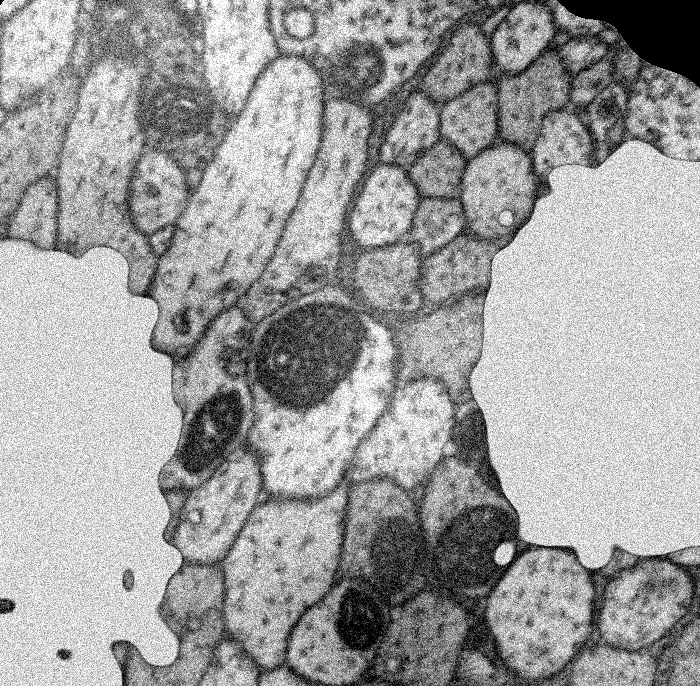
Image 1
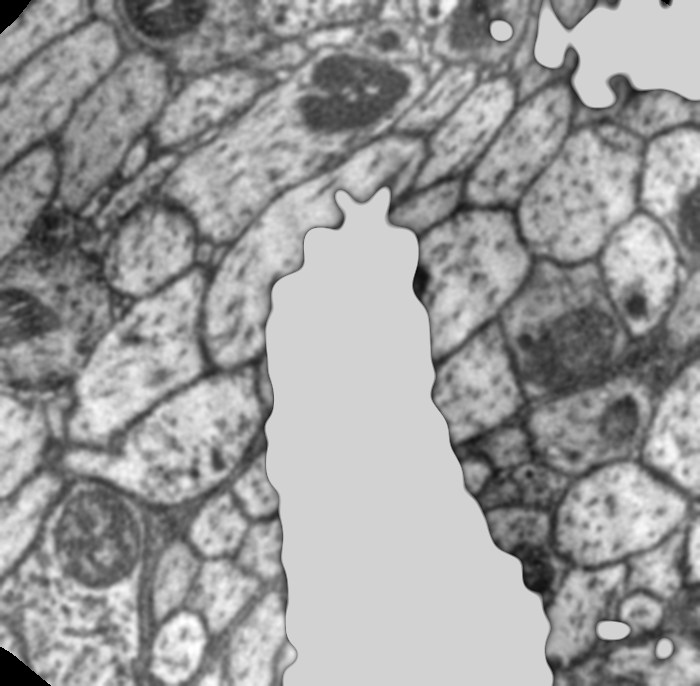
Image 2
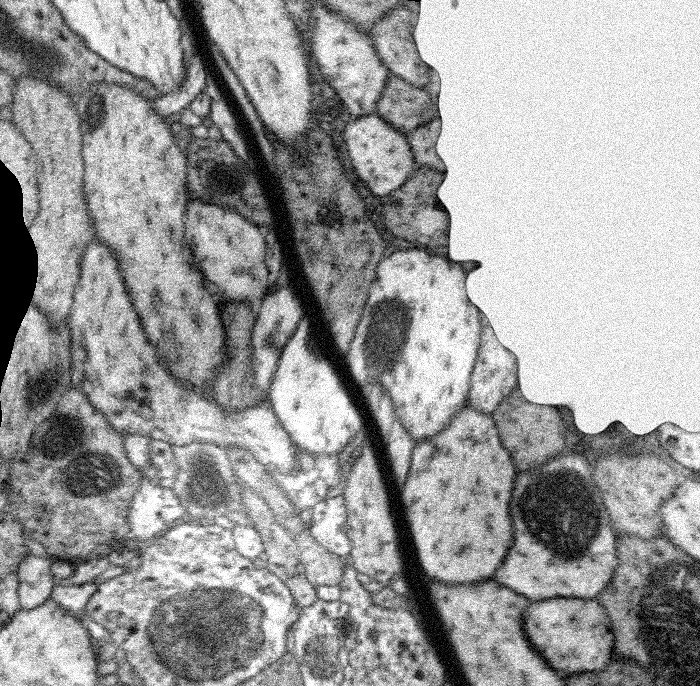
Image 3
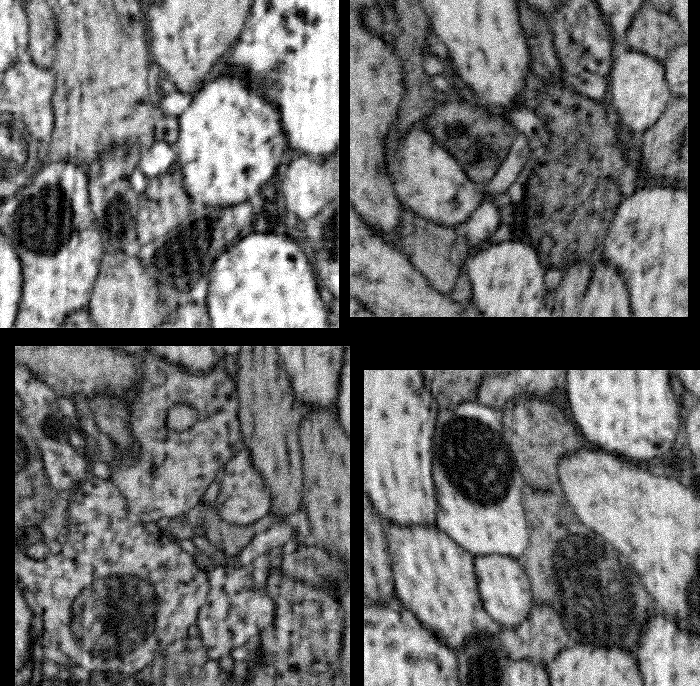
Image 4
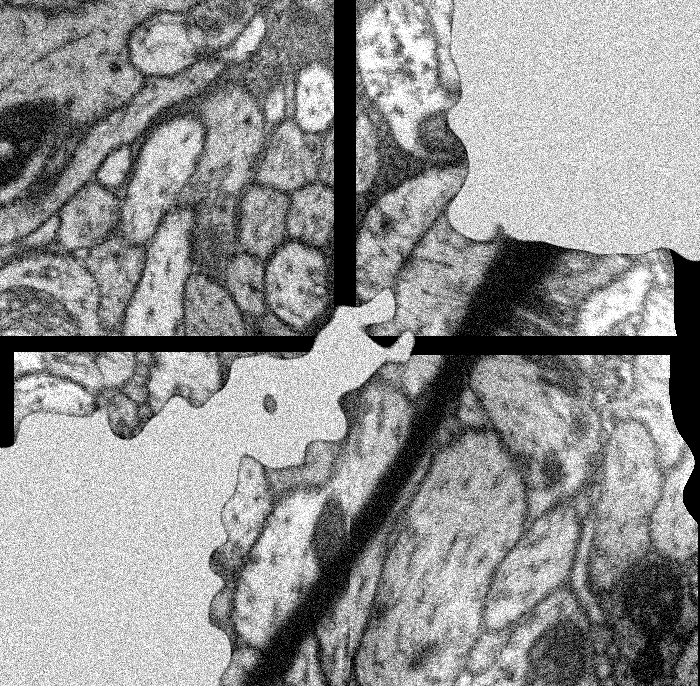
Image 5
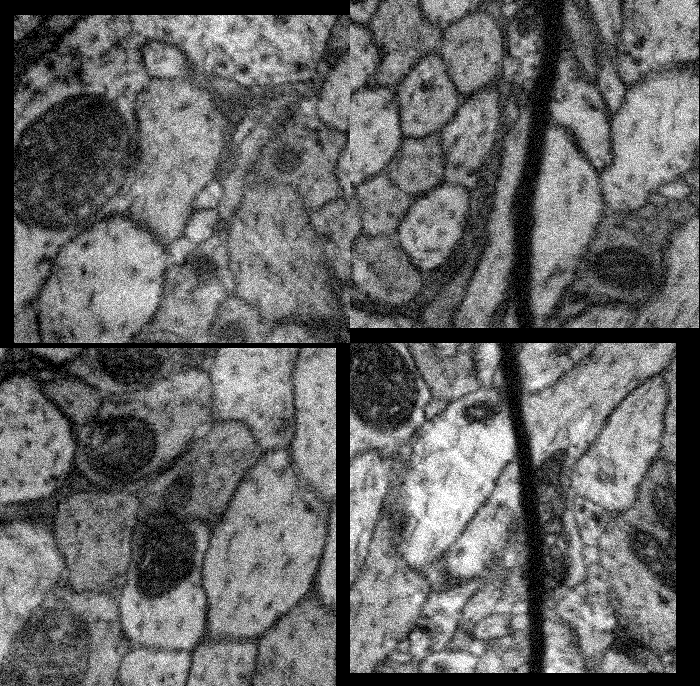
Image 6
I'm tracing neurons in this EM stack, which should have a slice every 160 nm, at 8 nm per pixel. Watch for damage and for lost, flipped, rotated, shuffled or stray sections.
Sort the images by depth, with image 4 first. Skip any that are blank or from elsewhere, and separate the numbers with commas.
4, 3, 6, 1, 2, 5

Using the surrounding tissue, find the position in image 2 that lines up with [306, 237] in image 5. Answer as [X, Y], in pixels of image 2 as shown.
[246, 495]

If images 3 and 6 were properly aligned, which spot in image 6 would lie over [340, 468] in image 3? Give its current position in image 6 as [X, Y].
[443, 512]

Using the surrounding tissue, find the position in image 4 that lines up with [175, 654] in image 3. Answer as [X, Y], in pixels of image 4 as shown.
[86, 639]

